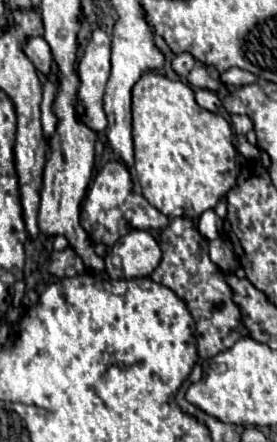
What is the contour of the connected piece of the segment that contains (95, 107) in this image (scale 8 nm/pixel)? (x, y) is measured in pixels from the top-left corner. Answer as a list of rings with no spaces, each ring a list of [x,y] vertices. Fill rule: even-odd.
[[[96,29],[78,63],[78,103],[76,115],[92,131],[106,129],[106,115],[102,109],[104,87],[110,77],[110,37]]]

